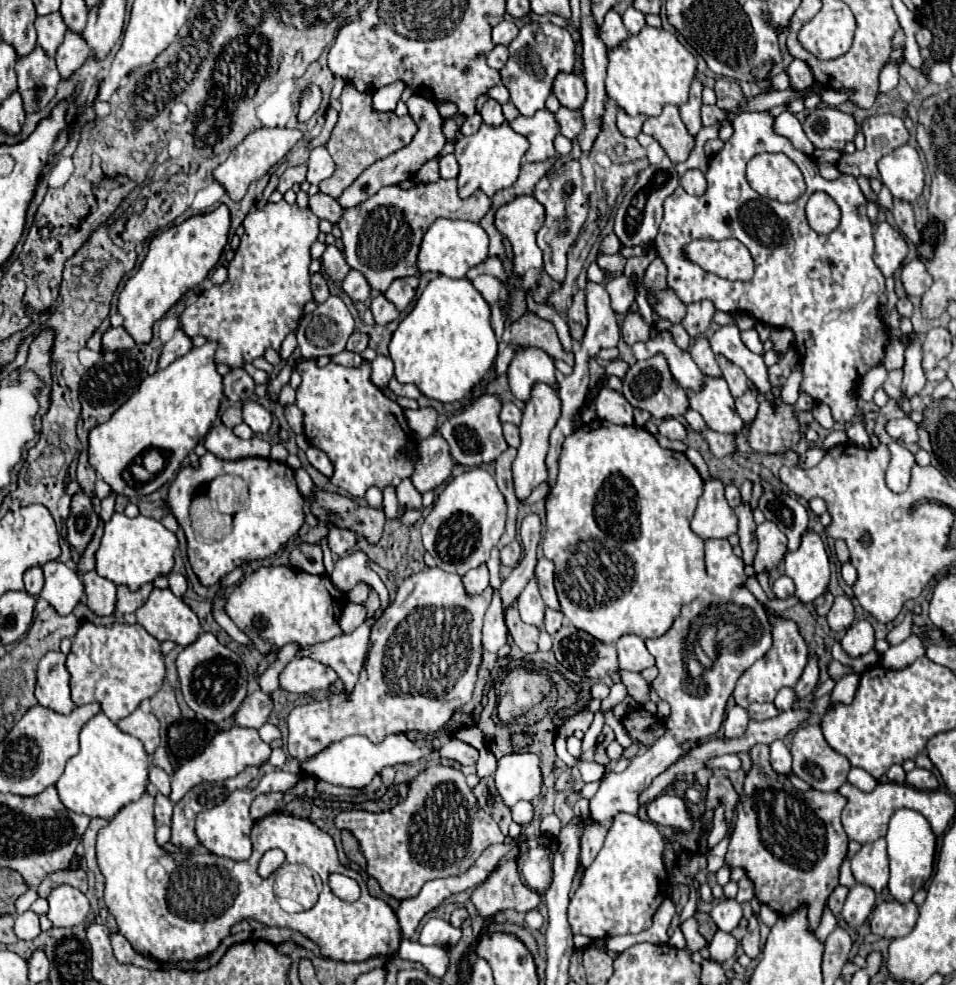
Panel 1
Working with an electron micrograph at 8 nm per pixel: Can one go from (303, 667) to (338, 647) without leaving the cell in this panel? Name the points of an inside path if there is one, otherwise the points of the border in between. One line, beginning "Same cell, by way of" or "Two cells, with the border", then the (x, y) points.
Two cells, with the border (296, 655), (298, 657), (311, 657), (315, 660), (321, 661), (323, 664), (325, 664), (325, 666), (330, 666), (335, 672), (337, 672), (338, 677)

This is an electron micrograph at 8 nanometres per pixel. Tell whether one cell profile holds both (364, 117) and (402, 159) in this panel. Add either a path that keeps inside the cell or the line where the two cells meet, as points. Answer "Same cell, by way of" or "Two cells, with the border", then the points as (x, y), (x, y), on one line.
Two cells, with the border (371, 166), (377, 160), (387, 158), (393, 152), (397, 152), (397, 150), (401, 150), (401, 148), (410, 144), (416, 133)

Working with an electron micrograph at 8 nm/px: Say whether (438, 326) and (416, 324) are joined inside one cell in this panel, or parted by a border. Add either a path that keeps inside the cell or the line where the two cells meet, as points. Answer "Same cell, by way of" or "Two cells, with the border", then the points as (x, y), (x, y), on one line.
Same cell, by way of (428, 322)

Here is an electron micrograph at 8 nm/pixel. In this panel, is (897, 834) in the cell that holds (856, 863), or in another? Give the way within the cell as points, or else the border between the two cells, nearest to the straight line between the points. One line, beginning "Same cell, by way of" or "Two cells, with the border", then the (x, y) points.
Two cells, with the border (884, 837), (886, 840), (888, 850), (888, 861), (890, 870), (890, 876), (886, 890)

